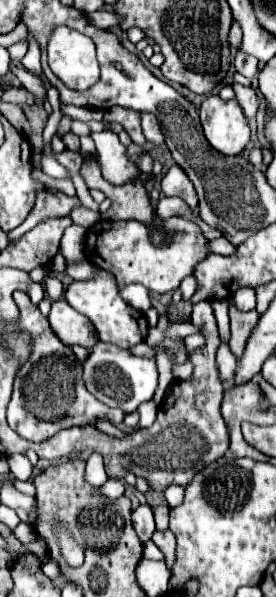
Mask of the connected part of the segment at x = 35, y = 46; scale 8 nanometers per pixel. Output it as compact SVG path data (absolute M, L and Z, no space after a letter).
M30 33L28 35L28 41L29 48L26 55L21 59L21 63L27 71L40 75L42 73L42 67L41 50L39 44Z

